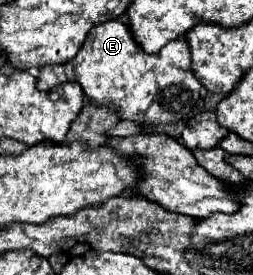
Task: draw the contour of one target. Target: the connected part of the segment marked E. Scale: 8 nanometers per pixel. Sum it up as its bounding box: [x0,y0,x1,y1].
[37,20,201,126]

